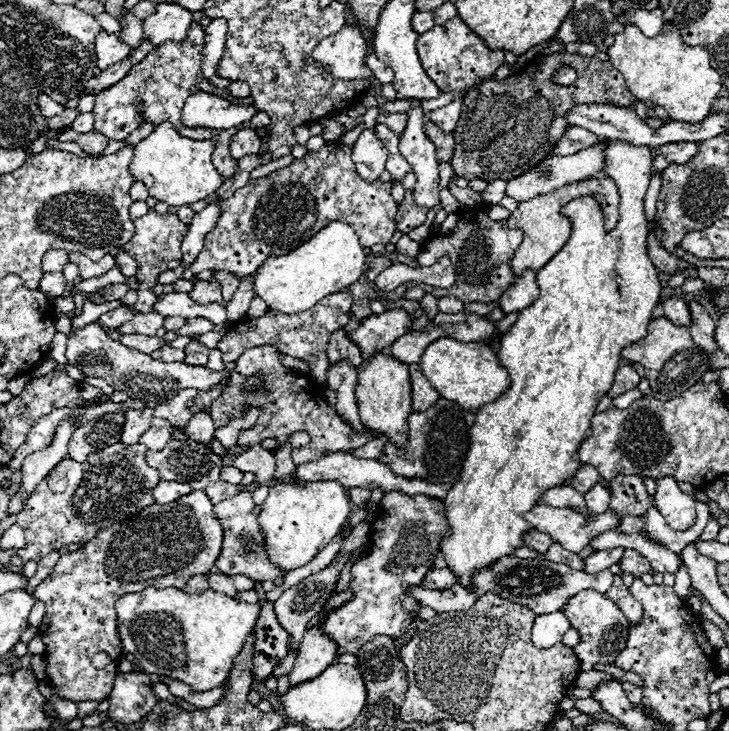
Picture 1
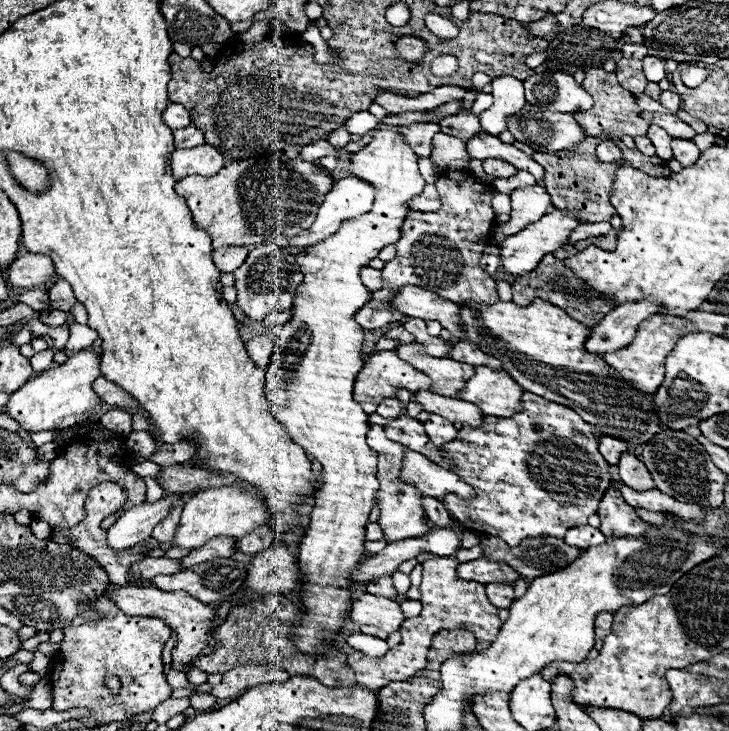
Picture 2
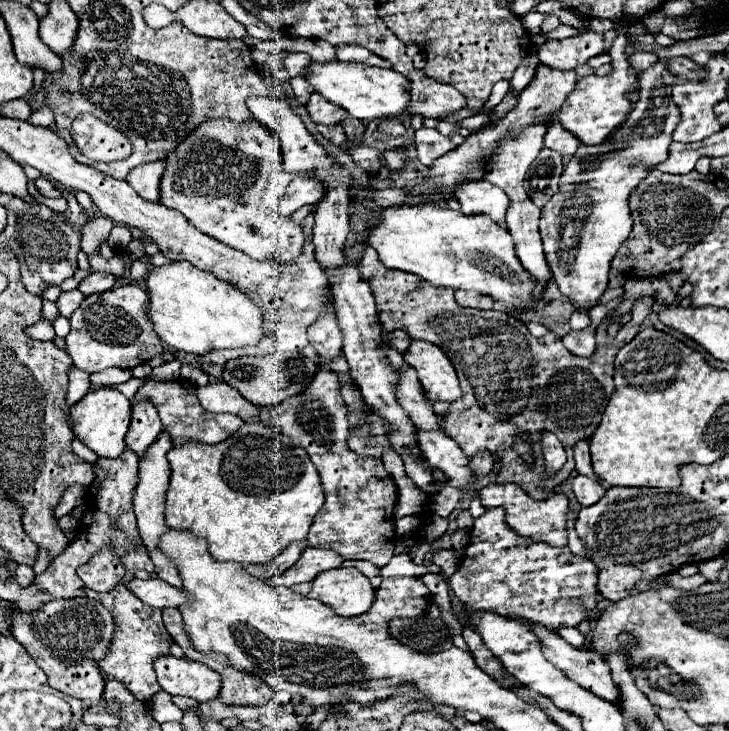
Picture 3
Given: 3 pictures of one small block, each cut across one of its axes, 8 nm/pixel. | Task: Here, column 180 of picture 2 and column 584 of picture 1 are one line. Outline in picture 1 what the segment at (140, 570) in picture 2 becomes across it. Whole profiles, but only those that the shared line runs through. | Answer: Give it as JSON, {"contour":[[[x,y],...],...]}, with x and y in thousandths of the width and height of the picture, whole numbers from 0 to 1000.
{"contour":[[[845,750],[845,752],[818,752],[812,761],[807,761],[801,766],[801,780],[807,785],[818,785],[818,782],[826,782],[831,777],[837,777],[840,772],[848,772],[850,763],[856,761],[856,752],[853,750]]]}

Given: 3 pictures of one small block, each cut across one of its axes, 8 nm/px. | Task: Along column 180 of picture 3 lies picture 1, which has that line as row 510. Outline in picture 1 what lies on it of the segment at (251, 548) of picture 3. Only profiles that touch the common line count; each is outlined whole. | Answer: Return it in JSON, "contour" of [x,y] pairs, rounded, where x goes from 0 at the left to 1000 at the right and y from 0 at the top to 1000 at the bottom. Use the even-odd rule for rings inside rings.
{"contour":[[[837,194],[831,205],[831,238],[840,241],[850,260],[848,309],[840,317],[829,315],[823,282],[815,271],[801,268],[776,279],[774,293],[785,301],[785,320],[774,339],[749,364],[735,369],[741,394],[738,410],[716,424],[708,443],[686,462],[683,495],[697,506],[700,528],[675,553],[653,561],[653,577],[645,588],[645,613],[631,654],[609,681],[620,733],[606,736],[604,752],[612,761],[615,777],[628,791],[628,799],[642,807],[647,807],[645,793],[653,780],[667,780],[683,763],[700,761],[708,750],[719,747],[716,733],[730,725],[730,717],[724,717],[716,703],[730,698],[749,670],[771,665],[798,637],[790,618],[809,594],[809,572],[818,566],[820,550],[834,539],[842,523],[853,479],[886,462],[894,424],[905,413],[903,372],[886,347],[889,304],[883,298],[883,265],[894,241],[894,205],[889,200]],[[856,380],[889,380],[892,394],[886,408],[892,408],[892,427],[886,410],[859,410],[850,402]]]}

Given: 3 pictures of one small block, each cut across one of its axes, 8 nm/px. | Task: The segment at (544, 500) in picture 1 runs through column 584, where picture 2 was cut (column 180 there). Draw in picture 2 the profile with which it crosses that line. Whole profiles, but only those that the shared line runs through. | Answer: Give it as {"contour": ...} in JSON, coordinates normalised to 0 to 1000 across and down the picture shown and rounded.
{"contour":[[[241,689],[230,709],[225,709],[225,714],[219,714],[211,728],[209,728],[209,736],[219,739],[219,741],[239,741],[239,731],[241,731],[241,720],[244,720],[244,711],[247,711],[247,703],[250,703],[250,689]]]}

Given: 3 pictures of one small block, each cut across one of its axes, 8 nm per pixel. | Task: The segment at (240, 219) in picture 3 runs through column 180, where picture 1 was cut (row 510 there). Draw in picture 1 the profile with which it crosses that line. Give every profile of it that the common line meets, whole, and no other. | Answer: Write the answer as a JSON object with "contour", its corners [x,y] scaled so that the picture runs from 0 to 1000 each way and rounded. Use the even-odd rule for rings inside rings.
{"contour":[[[266,670],[241,687],[228,692],[209,689],[200,698],[189,700],[187,706],[170,711],[167,717],[154,717],[132,731],[132,736],[115,741],[104,755],[88,758],[71,782],[49,802],[47,818],[63,826],[63,843],[52,856],[52,867],[63,881],[63,925],[66,938],[74,949],[85,952],[88,958],[110,960],[110,958],[145,958],[151,952],[156,927],[162,922],[162,903],[167,897],[167,881],[162,870],[162,851],[159,851],[159,821],[170,813],[192,810],[203,802],[211,804],[252,804],[258,791],[272,785],[285,785],[302,761],[305,752],[305,720],[294,703],[294,689],[280,676],[280,670]],[[132,892],[148,892],[154,908],[143,917],[126,911],[126,900]]]}

